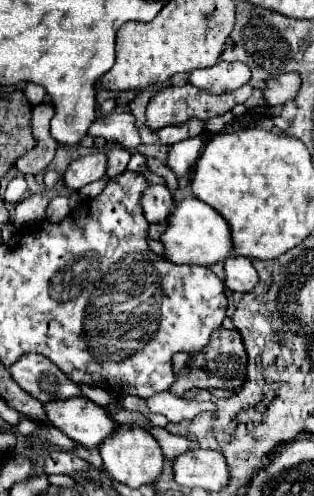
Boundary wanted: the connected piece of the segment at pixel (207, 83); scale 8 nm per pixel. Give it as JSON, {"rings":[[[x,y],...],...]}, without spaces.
{"rings":[[[224,62],[202,70],[194,70],[188,82],[208,94],[226,94],[250,82],[250,68],[244,62]]]}

